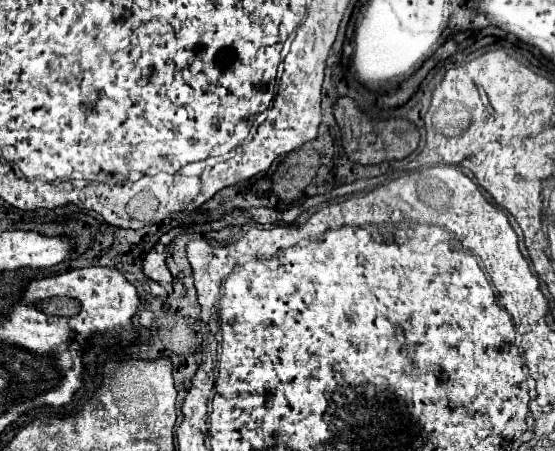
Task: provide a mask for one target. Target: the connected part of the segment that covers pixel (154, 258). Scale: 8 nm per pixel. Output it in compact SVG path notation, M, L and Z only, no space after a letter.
M152 248L148 252L148 256L144 258L144 268L142 270L154 282L160 282L160 284L170 284L172 282L172 274L166 266L166 254L158 252L156 248Z

